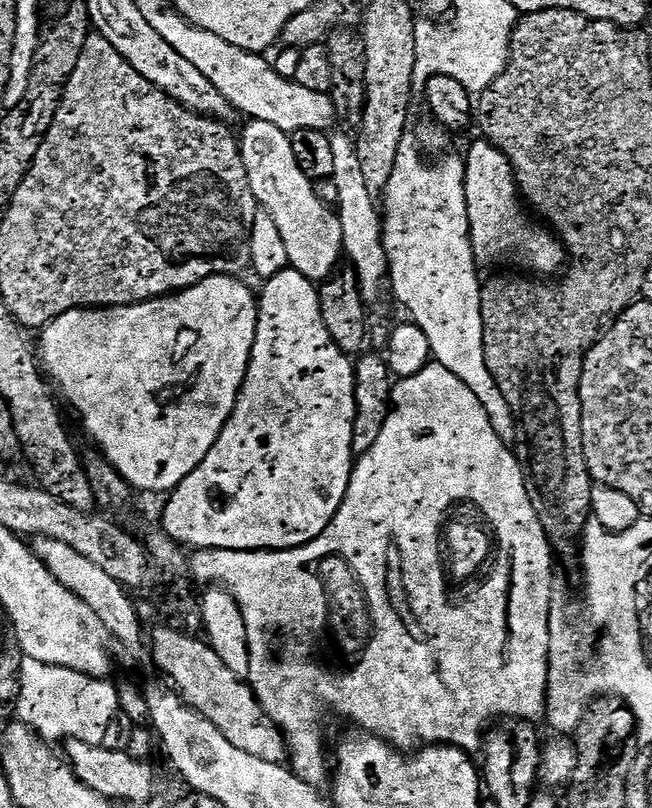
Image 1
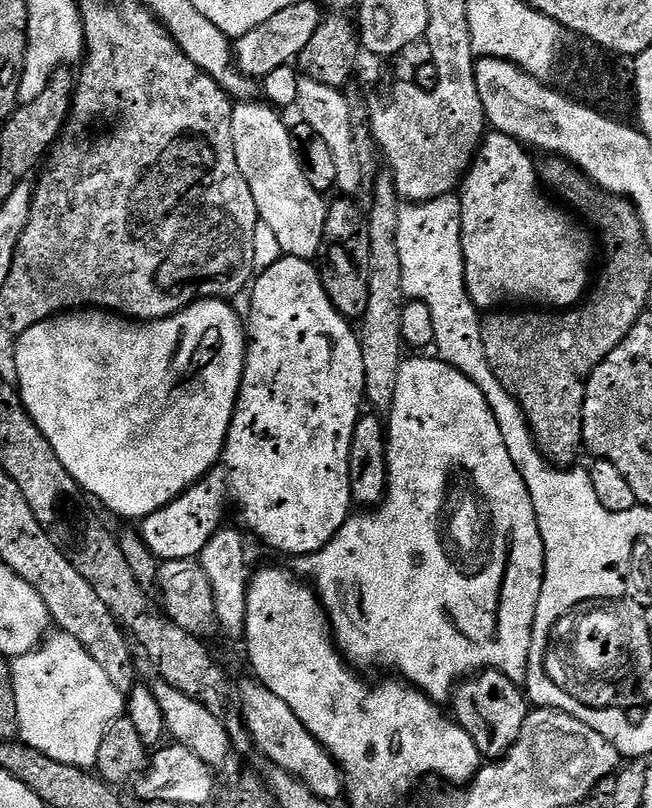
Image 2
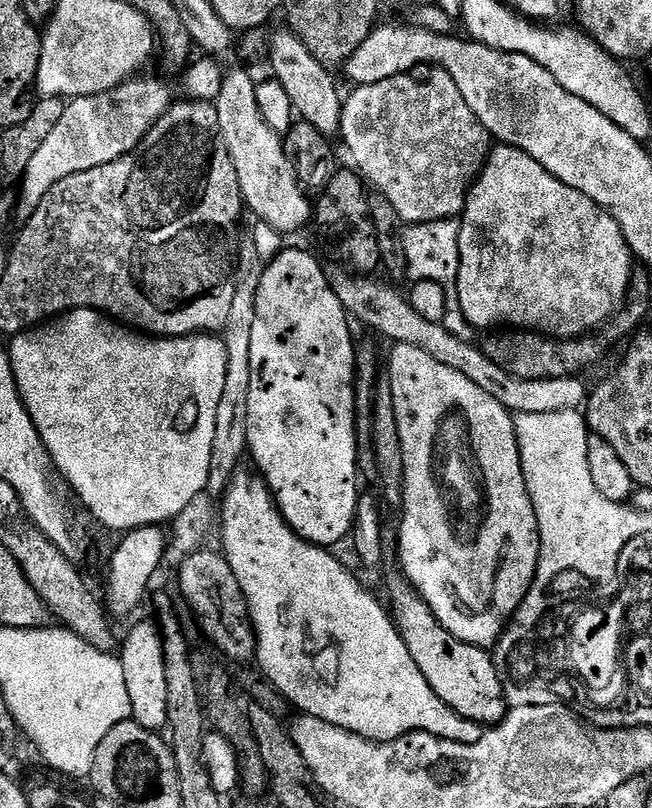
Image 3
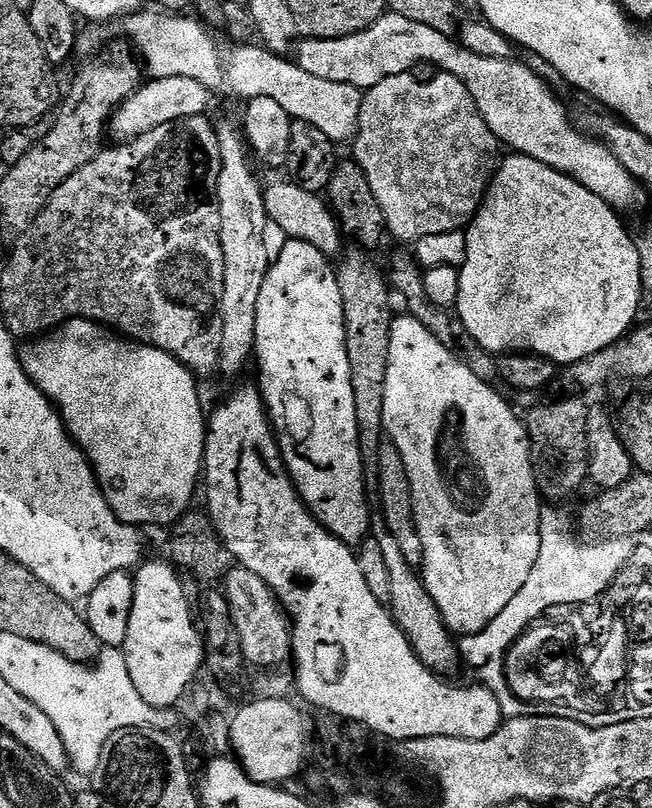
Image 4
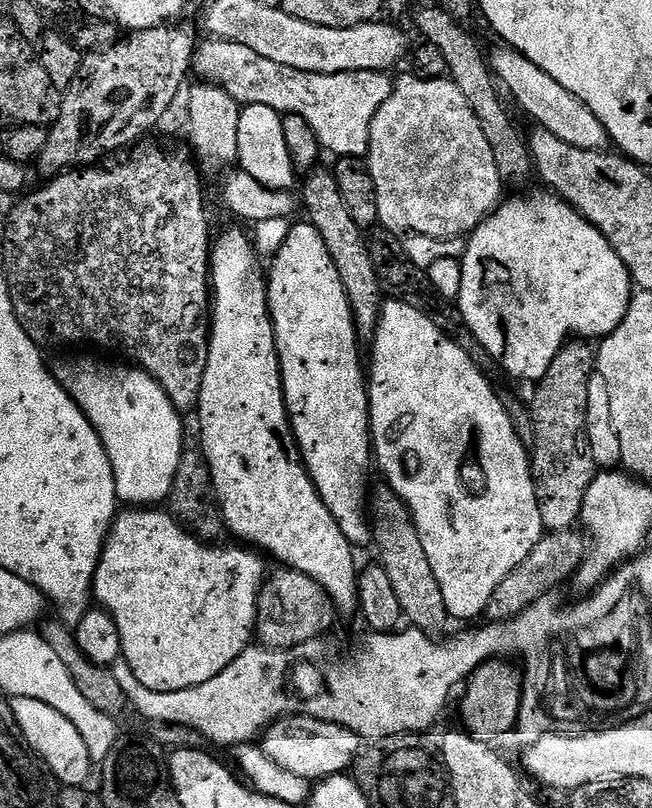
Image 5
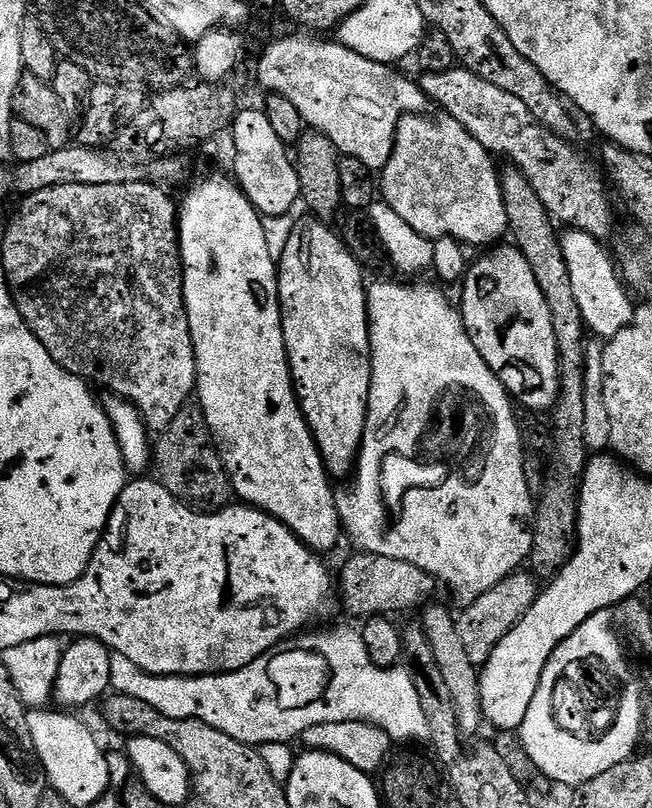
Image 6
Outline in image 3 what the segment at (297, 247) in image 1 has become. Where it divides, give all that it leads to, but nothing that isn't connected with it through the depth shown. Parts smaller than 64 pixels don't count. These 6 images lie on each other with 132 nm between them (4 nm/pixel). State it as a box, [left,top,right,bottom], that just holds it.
[214,68,314,234]

